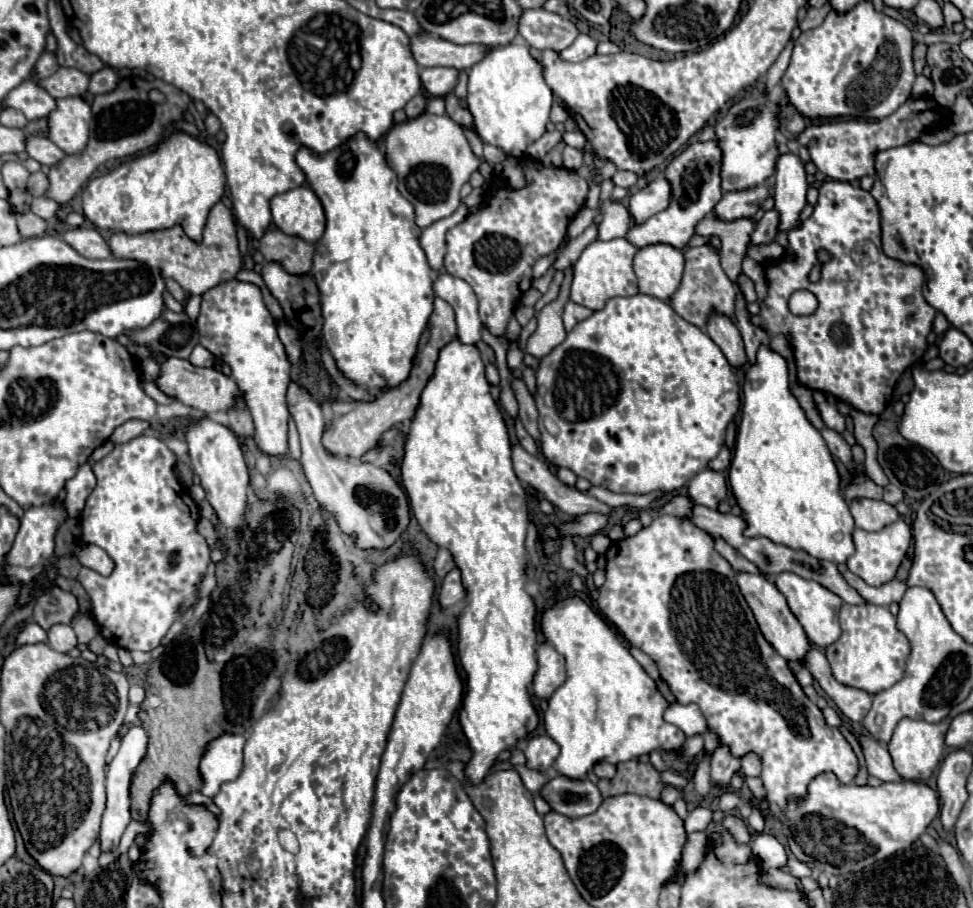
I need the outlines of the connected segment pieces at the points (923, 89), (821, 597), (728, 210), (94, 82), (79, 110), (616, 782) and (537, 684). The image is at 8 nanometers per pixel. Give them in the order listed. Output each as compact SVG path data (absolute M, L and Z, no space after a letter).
M917 76L915 84L913 84L913 94L915 96L931 96L933 94L933 82L927 76Z
M781 572L775 578L775 586L779 588L779 592L785 596L791 612L795 614L795 618L801 622L805 634L809 636L809 640L819 646L819 648L827 648L829 644L833 644L839 636L841 636L841 626L839 626L839 608L843 606L843 600L829 592L827 588L823 588L821 584L813 582L813 580L805 580L801 576L793 576L793 572Z
M755 186L743 192L727 192L723 194L721 202L717 202L711 216L717 220L735 220L737 216L751 218L755 216L757 208L765 202L767 194L767 186Z
M103 66L101 72L95 72L89 80L89 92L93 94L105 94L105 92L111 92L119 82L119 76L115 74L113 68L109 66Z
M81 96L57 98L55 110L49 112L49 140L65 154L77 154L89 138L91 106Z
M629 760L617 764L617 774L613 778L599 780L597 786L603 798L619 794L641 794L649 798L659 798L665 784L659 772L649 762Z
M547 642L537 648L537 672L533 678L533 692L539 700L549 698L565 682L565 658Z

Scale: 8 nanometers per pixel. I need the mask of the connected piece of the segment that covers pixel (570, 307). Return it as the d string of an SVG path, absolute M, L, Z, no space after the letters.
M569 300L569 302L565 304L565 310L563 310L563 324L565 324L565 330L569 332L577 322L589 318L591 314L593 314L593 312L591 312L589 308L585 308L585 306L575 304L575 302Z

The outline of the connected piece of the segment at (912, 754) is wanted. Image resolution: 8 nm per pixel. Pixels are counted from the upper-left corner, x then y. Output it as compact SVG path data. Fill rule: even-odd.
M903 718L889 744L887 744L887 750L893 758L893 766L897 770L897 774L903 778L903 780L913 780L913 782L927 782L931 778L931 774L935 772L941 756L943 756L943 748L945 748L945 732L949 728L949 720L943 720L939 724L929 724L929 722L923 722L923 720L911 720L911 718Z

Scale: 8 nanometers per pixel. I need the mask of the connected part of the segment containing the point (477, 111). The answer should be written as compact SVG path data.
M511 42L491 50L467 76L467 108L473 116L477 136L485 144L501 148L507 158L521 158L527 146L545 134L553 104L553 94L543 80L541 64L531 58L527 44Z

